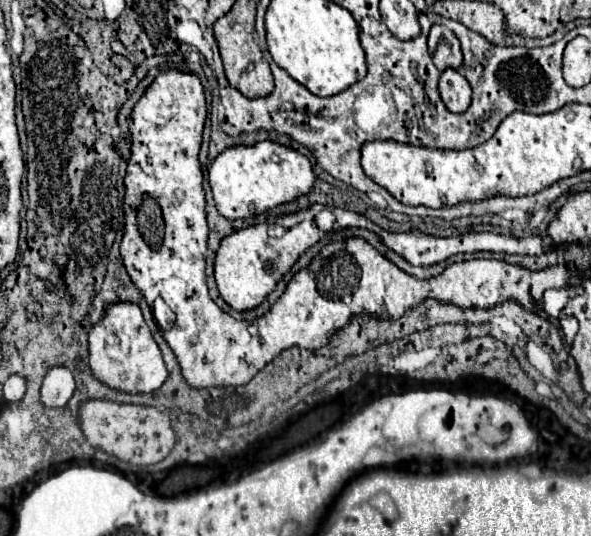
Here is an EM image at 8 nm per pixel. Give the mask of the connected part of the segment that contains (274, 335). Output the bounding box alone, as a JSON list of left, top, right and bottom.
[120,71,569,389]

